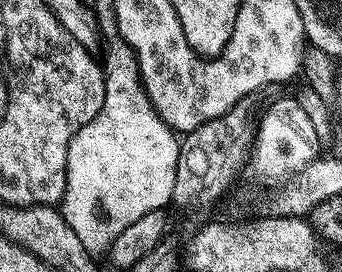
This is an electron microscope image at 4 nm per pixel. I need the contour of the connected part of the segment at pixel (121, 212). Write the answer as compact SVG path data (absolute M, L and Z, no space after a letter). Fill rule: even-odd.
M144 91L133 92L133 100L137 100L137 104L133 104L133 108L113 108L113 104L109 104L109 108L104 108L105 112L99 110L99 114L95 114L95 118L91 122L87 122L87 126L83 126L83 130L79 130L79 134L75 134L75 138L69 143L69 149L67 150L65 195L60 201L59 211L65 217L67 226L71 226L71 230L75 230L75 235L78 236L79 242L83 242L83 246L90 254L98 254L97 252L101 251L104 253L109 250L119 237L119 234L122 234L127 226L138 221L145 214L164 209L167 205L165 203L174 199L173 191L175 190L175 178L177 177L177 163L181 157L180 143L175 137L174 131L162 119Z

